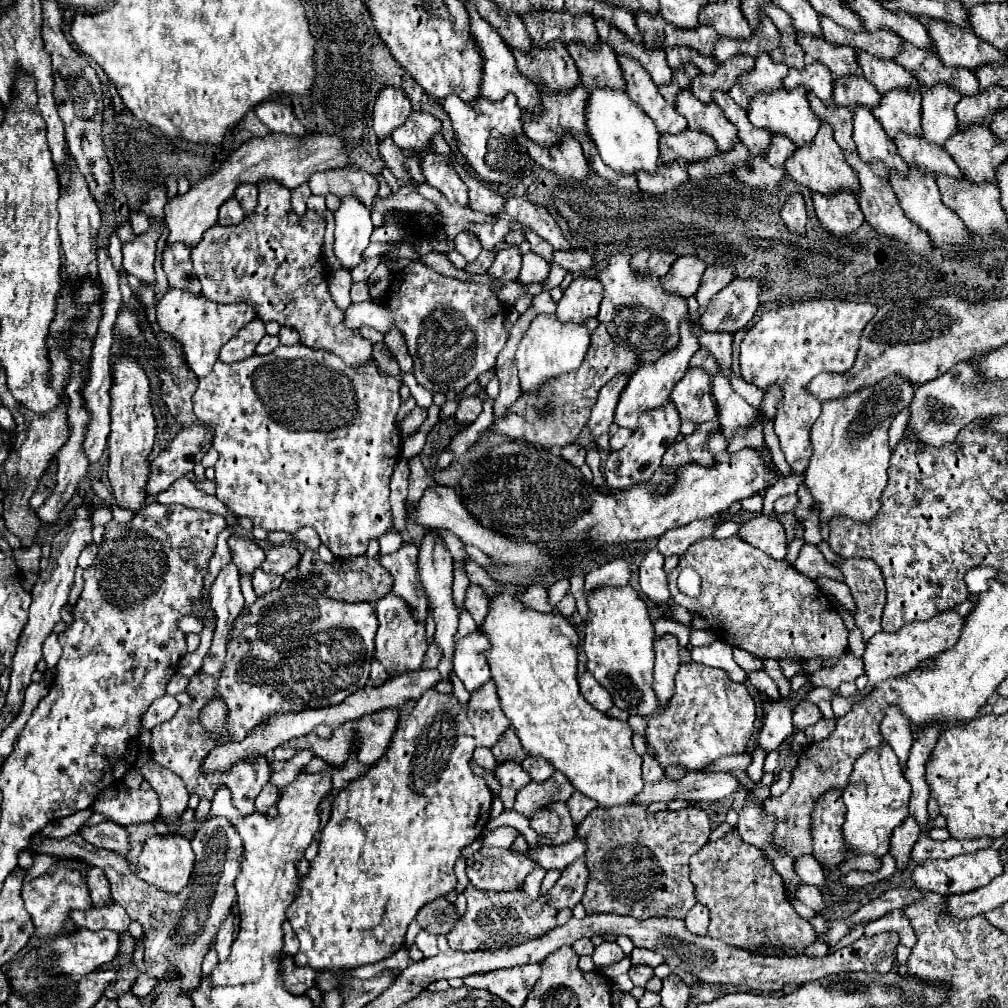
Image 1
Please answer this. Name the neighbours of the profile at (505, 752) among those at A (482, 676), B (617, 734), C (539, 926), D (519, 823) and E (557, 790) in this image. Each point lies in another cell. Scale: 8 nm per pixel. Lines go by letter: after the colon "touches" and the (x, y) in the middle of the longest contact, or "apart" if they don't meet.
A: apart
B: touches (519, 740)
C: apart
D: apart
E: apart

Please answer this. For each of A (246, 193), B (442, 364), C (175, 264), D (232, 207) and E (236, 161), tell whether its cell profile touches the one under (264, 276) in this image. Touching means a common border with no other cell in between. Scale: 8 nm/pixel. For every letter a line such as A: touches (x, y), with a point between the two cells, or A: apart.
A: touches (257, 200)
B: touches (345, 324)
C: touches (195, 271)
D: touches (232, 224)
E: touches (275, 180)

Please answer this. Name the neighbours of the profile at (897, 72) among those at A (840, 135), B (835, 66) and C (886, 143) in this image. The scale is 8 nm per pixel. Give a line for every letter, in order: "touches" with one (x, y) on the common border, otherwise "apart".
A: apart
B: touches (857, 63)
C: apart

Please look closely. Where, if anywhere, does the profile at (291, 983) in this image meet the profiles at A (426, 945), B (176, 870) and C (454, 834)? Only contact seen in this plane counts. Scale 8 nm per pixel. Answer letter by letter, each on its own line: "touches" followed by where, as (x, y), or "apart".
A: apart
B: apart
C: touches (305, 965)

